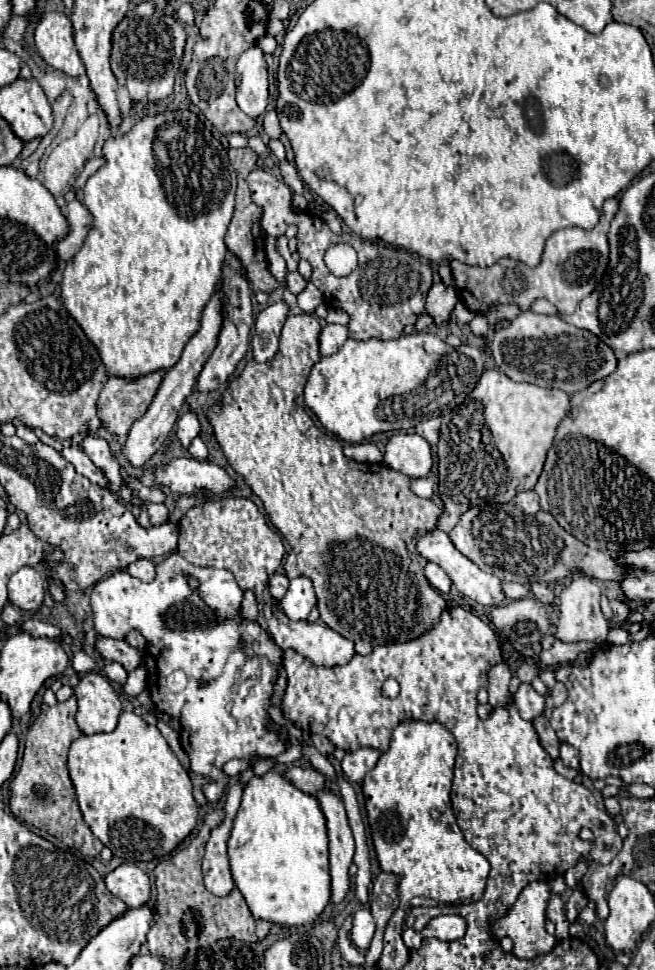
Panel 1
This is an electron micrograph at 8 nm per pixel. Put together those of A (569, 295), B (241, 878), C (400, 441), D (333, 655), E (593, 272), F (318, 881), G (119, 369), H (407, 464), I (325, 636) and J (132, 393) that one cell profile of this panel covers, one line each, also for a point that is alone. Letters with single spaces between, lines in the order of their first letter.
A E
B F
C H
D I
G
J

